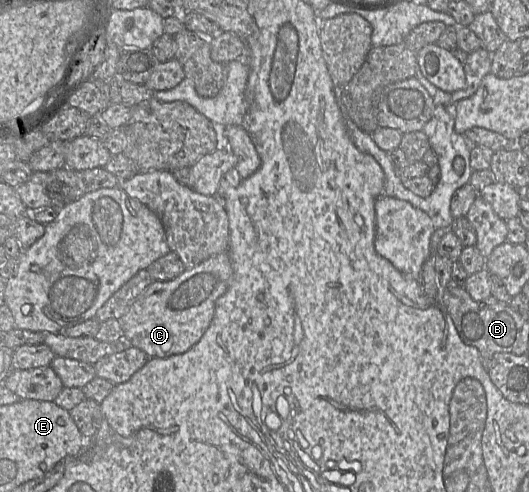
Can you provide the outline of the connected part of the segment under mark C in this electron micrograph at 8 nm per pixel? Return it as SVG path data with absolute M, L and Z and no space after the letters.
M227 251L214 255L199 265L186 269L169 281L153 281L131 304L128 312L119 319L126 344L134 346L149 358L165 358L182 354L193 347L209 327L215 312L215 304L228 289L233 275Z

